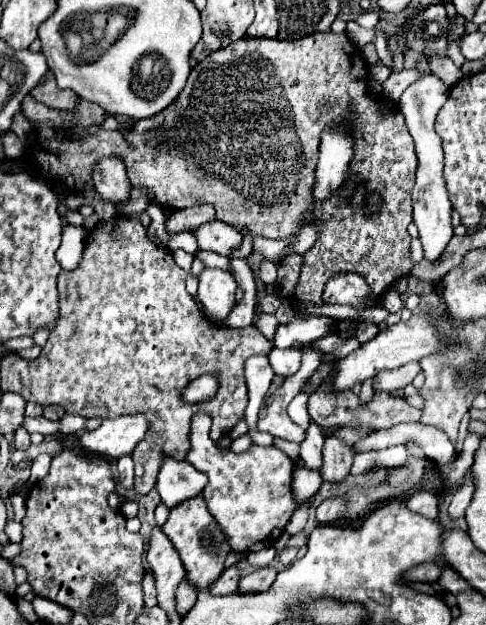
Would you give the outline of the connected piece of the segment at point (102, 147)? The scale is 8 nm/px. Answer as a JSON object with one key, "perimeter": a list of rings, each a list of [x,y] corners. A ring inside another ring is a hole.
{"perimeter":[[[312,33],[308,37],[302,37],[302,39],[294,39],[294,41],[276,41],[276,39],[252,39],[252,37],[244,37],[240,41],[232,41],[232,45],[228,45],[226,49],[220,49],[216,53],[212,53],[210,57],[206,57],[202,63],[198,63],[190,77],[188,77],[188,83],[184,87],[184,91],[178,95],[178,99],[168,105],[162,113],[154,115],[152,119],[142,119],[142,121],[136,121],[134,123],[134,131],[126,133],[126,131],[100,131],[98,135],[86,135],[86,129],[94,123],[102,123],[104,121],[104,111],[90,103],[90,101],[84,101],[80,99],[78,101],[78,109],[74,113],[60,113],[60,111],[54,111],[38,101],[34,101],[30,95],[24,99],[22,103],[24,107],[24,115],[28,117],[28,121],[32,121],[34,125],[50,125],[56,133],[54,133],[54,139],[52,143],[56,146],[55,152],[50,152],[45,149],[39,149],[33,146],[28,149],[27,157],[28,161],[34,165],[42,166],[42,175],[40,175],[40,181],[46,181],[48,185],[62,185],[66,187],[68,191],[76,193],[76,191],[86,191],[86,189],[92,189],[92,167],[96,165],[96,161],[100,161],[102,157],[106,155],[120,155],[124,159],[124,165],[128,169],[128,179],[134,187],[146,187],[150,189],[150,195],[154,197],[156,203],[168,207],[168,209],[186,209],[186,207],[192,207],[196,203],[212,203],[216,207],[216,219],[220,219],[222,223],[228,223],[236,229],[248,229],[256,235],[262,235],[262,237],[268,237],[268,239],[286,239],[294,233],[296,225],[316,225],[320,229],[320,235],[316,239],[316,243],[302,255],[302,273],[298,277],[298,283],[294,287],[294,301],[298,303],[316,303],[316,305],[322,305],[320,297],[322,297],[322,289],[326,285],[326,281],[332,277],[332,273],[338,273],[338,271],[354,271],[358,275],[362,275],[366,279],[366,283],[370,285],[370,291],[372,291],[372,297],[382,297],[382,293],[396,283],[396,279],[400,277],[406,277],[412,269],[412,261],[410,261],[410,235],[406,231],[406,227],[410,225],[412,221],[412,187],[414,187],[414,173],[416,173],[416,165],[418,165],[418,159],[416,159],[416,149],[414,149],[414,141],[412,141],[412,135],[408,133],[408,127],[404,123],[404,115],[400,113],[400,109],[396,105],[390,105],[390,109],[386,113],[380,113],[380,101],[378,101],[378,95],[372,95],[370,87],[368,87],[368,63],[360,51],[360,47],[356,47],[346,33]],[[348,109],[356,109],[356,117],[352,117],[352,123],[350,123],[350,133],[352,133],[352,139],[354,139],[354,159],[350,161],[348,165],[348,175],[346,175],[346,181],[342,183],[342,187],[348,183],[348,179],[354,181],[354,191],[358,189],[358,185],[366,185],[366,197],[362,201],[368,201],[368,197],[372,193],[380,193],[382,197],[382,203],[380,203],[380,213],[372,213],[372,217],[368,217],[368,213],[364,213],[364,203],[360,203],[358,207],[352,205],[352,199],[344,199],[340,195],[336,195],[336,203],[332,203],[332,197],[322,203],[320,207],[316,207],[316,213],[312,211],[312,205],[314,205],[314,199],[312,199],[312,189],[314,189],[314,171],[316,171],[316,161],[318,161],[318,147],[320,147],[320,135],[322,135],[322,129],[330,127],[332,123],[340,123],[344,113],[348,115]]]}

